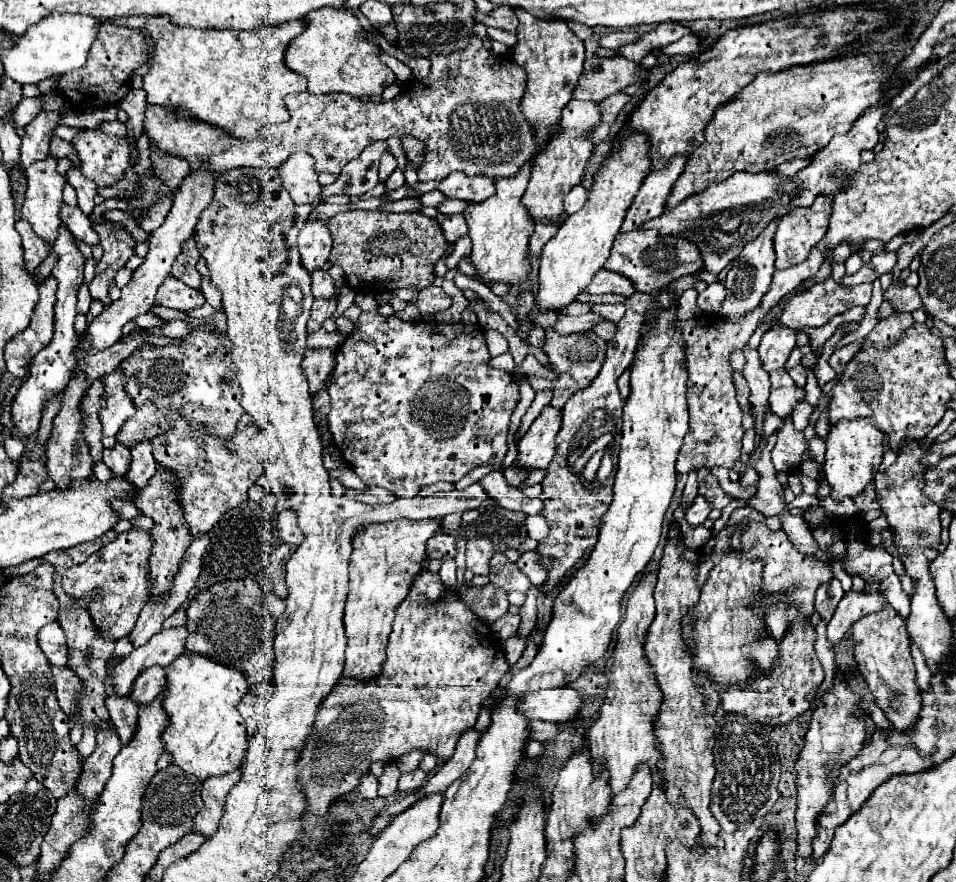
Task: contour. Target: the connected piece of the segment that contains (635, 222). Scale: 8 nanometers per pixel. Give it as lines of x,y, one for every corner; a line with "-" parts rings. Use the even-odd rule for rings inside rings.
678,154
662,170
650,172
646,176
632,206
628,208
628,214
624,218
620,232
638,230
646,220
652,220
664,212
666,198
674,182
678,180
678,176
682,174
686,162
688,162
688,154

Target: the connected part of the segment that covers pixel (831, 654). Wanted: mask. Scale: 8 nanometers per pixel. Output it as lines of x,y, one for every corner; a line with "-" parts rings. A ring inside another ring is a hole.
820,620
816,624
818,628
818,640
816,640
816,654
818,654
818,660
822,662
824,670
826,670
826,678
822,682
822,686
818,688
818,694
816,694
816,704
820,706
822,704
822,694
826,694
826,690
830,690
830,682
832,682
832,676
836,672
836,648
832,642
828,642
828,636
826,636
826,622

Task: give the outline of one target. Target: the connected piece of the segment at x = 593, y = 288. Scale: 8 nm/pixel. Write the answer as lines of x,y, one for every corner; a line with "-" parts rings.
606,268
598,270
592,278
592,282
584,288
584,292
588,294
622,294
622,296
630,296
634,294
634,288
630,286
630,282
626,282
626,278
622,278
622,274
614,274
608,272

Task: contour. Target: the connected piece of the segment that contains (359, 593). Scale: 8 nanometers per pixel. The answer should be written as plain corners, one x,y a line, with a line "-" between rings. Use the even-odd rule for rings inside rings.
404,518
382,526
368,526
366,532
354,538
354,552
350,556
350,590
344,608
344,628
348,638
344,678
370,682
382,674
394,610
408,596
416,576
422,572
420,562
426,560
426,542
436,530
438,520
414,522

